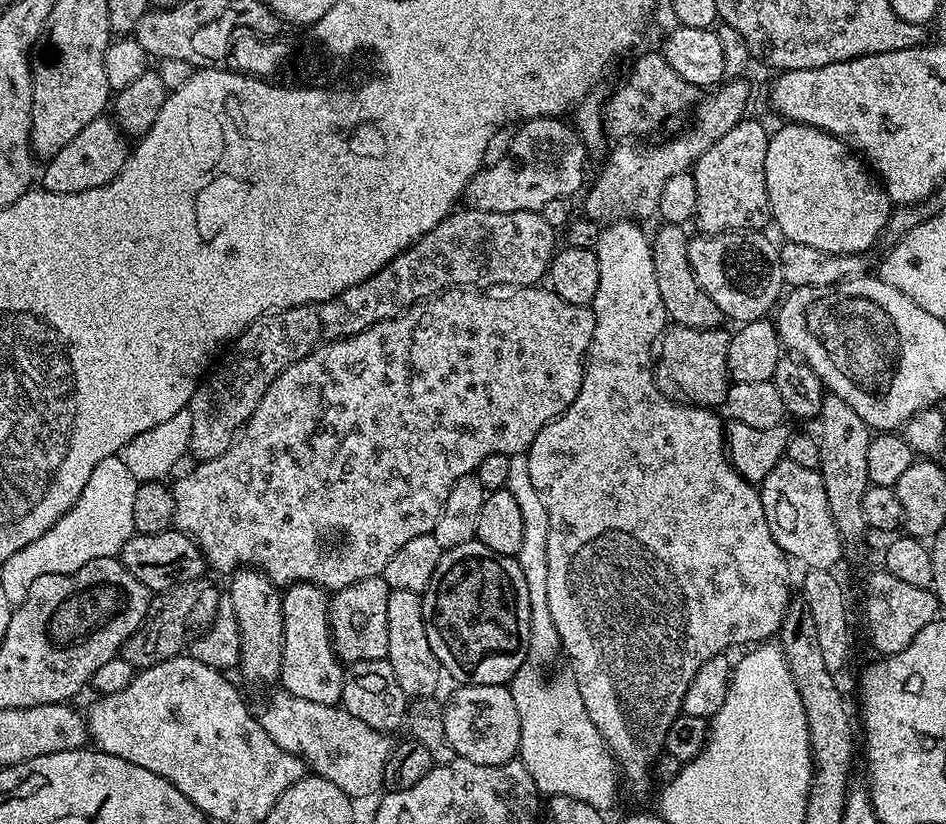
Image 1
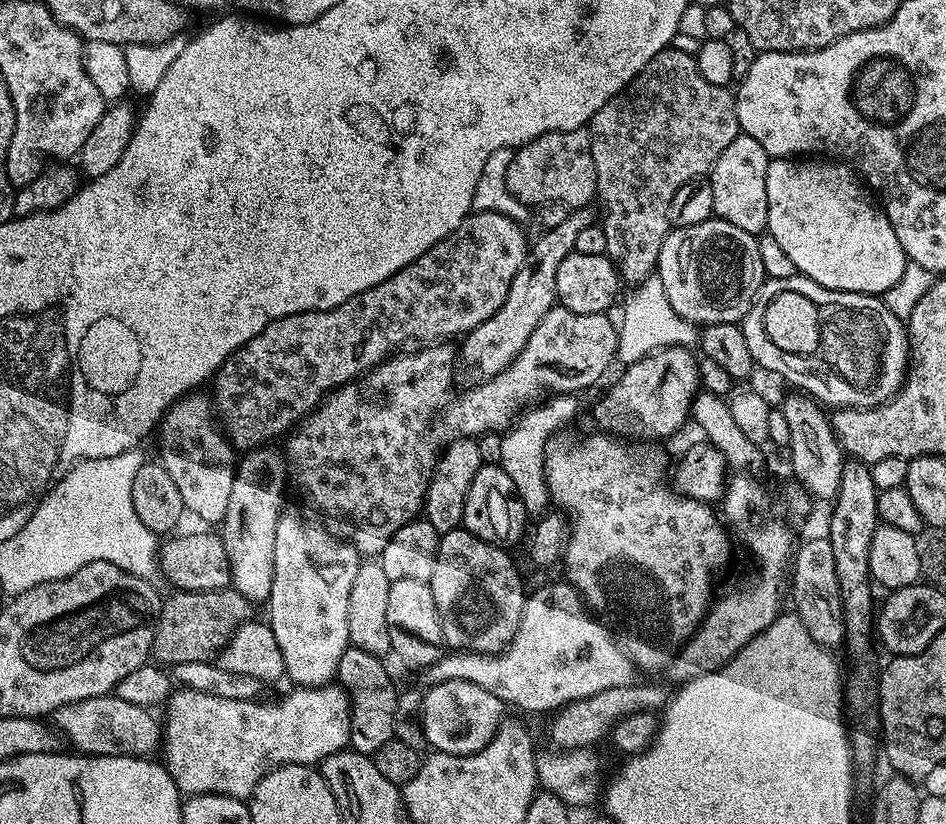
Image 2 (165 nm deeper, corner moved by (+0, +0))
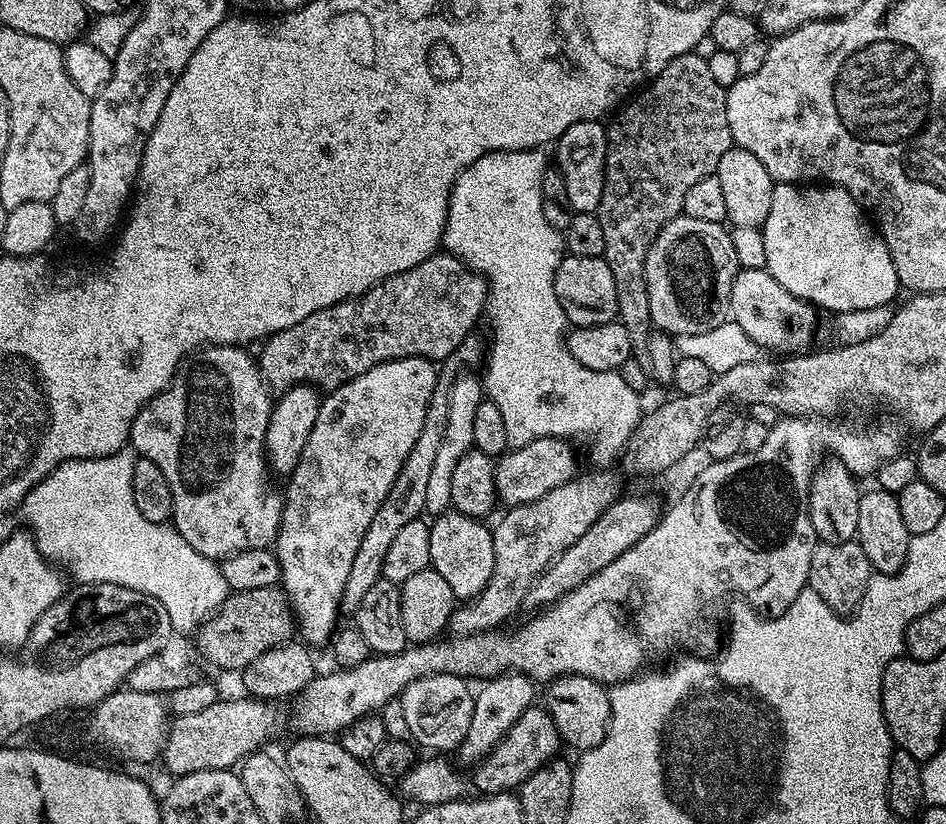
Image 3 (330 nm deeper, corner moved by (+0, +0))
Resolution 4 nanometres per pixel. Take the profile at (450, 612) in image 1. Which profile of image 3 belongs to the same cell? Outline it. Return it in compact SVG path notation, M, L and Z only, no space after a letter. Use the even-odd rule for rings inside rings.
M455 510L440 513L430 524L431 568L446 578L457 601L471 602L490 582L494 570L494 542L492 528L484 520L475 520Z

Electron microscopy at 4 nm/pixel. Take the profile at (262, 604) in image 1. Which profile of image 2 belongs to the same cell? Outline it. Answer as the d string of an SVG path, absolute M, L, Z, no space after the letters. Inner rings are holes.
M261 446L251 449L248 456L236 465L236 477L230 486L230 502L226 506L226 514L219 525L218 534L222 538L222 546L226 546L226 558L230 558L231 587L242 594L249 604L263 605L270 594L270 586L274 586L274 538L278 534L278 522L282 515L280 503L284 500L284 464L286 460L272 449L272 446Z

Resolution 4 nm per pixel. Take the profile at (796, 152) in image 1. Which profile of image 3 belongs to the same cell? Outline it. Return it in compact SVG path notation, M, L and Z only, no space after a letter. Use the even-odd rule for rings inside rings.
M776 184L770 198L770 214L762 229L766 242L767 272L774 282L817 309L837 314L891 305L900 288L890 250L879 231L870 223L859 202L835 186Z

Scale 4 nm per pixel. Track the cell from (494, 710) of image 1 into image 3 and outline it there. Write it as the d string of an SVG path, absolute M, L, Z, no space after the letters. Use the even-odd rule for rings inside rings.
M434 674L410 682L410 686L400 693L398 698L402 702L412 740L421 749L432 748L428 750L436 754L448 754L451 748L452 751L459 749L466 738L466 730L470 730L470 714L474 714L476 701L473 689L468 689L468 684L469 681L462 676Z

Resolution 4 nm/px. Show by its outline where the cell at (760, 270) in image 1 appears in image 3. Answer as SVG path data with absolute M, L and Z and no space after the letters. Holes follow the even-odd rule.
M683 214L675 216L663 230L656 233L656 240L646 254L644 273L653 329L667 333L673 338L714 330L729 315L730 286L734 282L737 271L732 236L724 224L701 222L698 218L690 218Z

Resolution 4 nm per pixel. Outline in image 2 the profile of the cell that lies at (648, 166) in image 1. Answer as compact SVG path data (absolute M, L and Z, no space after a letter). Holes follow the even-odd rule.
M570 218L562 222L562 226L541 231L541 236L536 241L531 241L518 274L514 274L514 282L510 282L506 302L502 302L500 309L489 320L463 337L464 345L460 348L460 356L466 367L481 372L481 377L491 378L500 372L509 371L517 363L516 355L527 346L528 339L535 332L537 335L538 329L543 325L544 315L557 307L558 266L562 266L562 258L574 251L574 238L578 238L580 227L575 219Z

